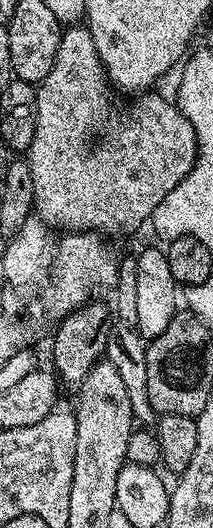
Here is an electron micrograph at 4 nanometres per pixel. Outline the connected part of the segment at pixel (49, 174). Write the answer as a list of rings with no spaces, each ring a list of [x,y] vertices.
[[[73,23],[62,32],[59,39],[59,51],[55,51],[55,63],[51,63],[51,71],[42,79],[41,84],[36,86],[37,102],[35,111],[35,135],[31,139],[27,150],[27,160],[31,167],[31,183],[33,184],[33,207],[36,216],[40,217],[46,225],[57,231],[92,231],[98,235],[109,235],[105,233],[133,233],[141,224],[148,222],[152,218],[155,207],[179,187],[191,171],[191,167],[197,158],[197,140],[195,139],[195,127],[187,123],[187,115],[177,108],[172,100],[169,101],[157,91],[146,91],[136,98],[137,101],[129,110],[126,111],[125,117],[113,117],[109,121],[109,93],[111,94],[111,82],[105,75],[105,68],[95,51],[95,39],[91,39],[89,26],[84,23]]]

